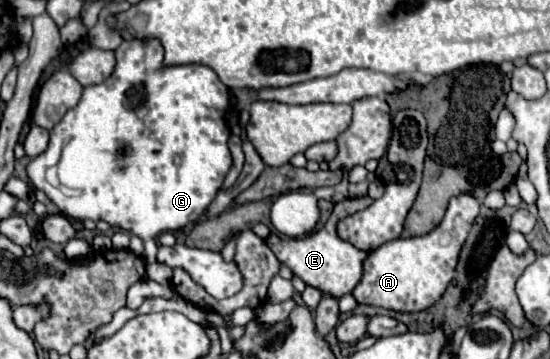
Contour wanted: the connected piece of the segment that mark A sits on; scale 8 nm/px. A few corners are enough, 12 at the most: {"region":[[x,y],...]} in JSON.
{"region":[[454,196],[430,234],[372,250],[352,292],[394,312],[434,306],[480,204]]}

